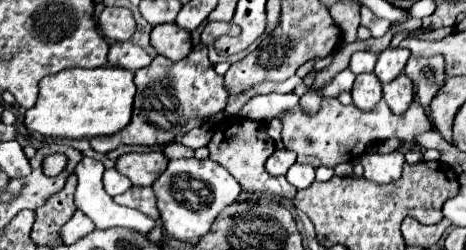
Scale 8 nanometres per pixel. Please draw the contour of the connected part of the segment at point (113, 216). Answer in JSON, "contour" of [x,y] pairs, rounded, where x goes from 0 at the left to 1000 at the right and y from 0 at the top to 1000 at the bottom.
{"contour":[[[178,624],[178,632],[170,640],[170,656],[161,664],[161,704],[165,704],[165,720],[170,720],[165,768],[161,768],[161,816],[165,816],[165,832],[170,832],[182,864],[191,864],[191,872],[204,888],[204,904],[217,912],[217,920],[238,912],[238,904],[262,904],[294,920],[294,928],[303,928],[303,936],[320,936],[320,928],[333,912],[333,880],[320,872],[320,864],[311,864],[307,848],[290,848],[285,832],[268,832],[268,824],[247,816],[242,792],[221,760],[221,728],[217,728],[221,680],[225,680],[225,672],[221,672],[221,656],[217,656],[212,640],[200,640],[200,632],[187,632],[187,624]]]}

